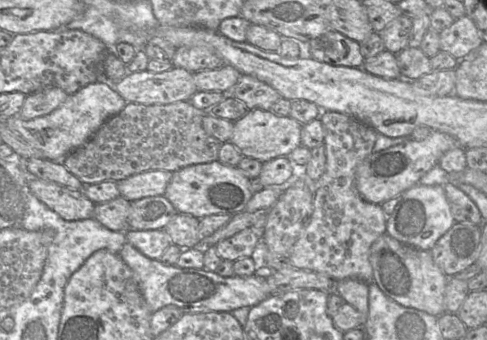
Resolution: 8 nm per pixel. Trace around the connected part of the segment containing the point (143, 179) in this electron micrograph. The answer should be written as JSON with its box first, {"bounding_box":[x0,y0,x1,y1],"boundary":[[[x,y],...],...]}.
{"bounding_box":[115,170,172,202],"boundary":[[[149,170],[115,182],[120,196],[132,202],[148,196],[163,195],[172,174],[167,170]]]}

